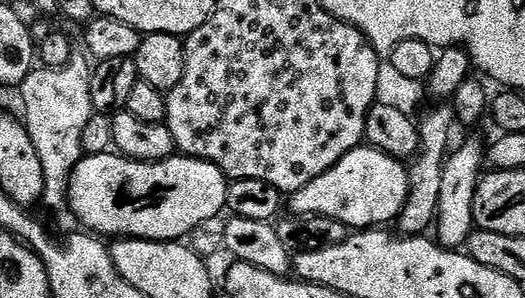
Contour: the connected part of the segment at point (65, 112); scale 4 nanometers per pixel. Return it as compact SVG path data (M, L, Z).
M75 48L67 66L61 68L35 68L20 84L23 104L23 123L32 145L38 151L44 176L42 205L51 210L62 210L68 205L69 178L83 158L82 132L94 115L91 102L90 74L81 52Z

